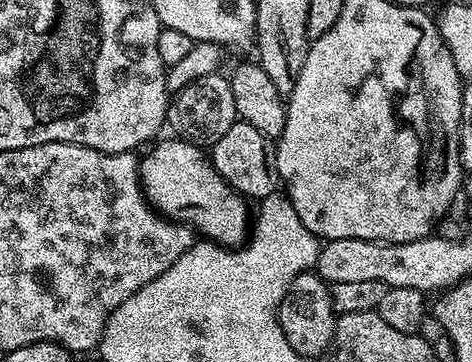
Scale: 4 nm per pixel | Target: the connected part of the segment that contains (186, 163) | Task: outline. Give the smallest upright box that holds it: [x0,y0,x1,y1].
[139,136,249,248]

